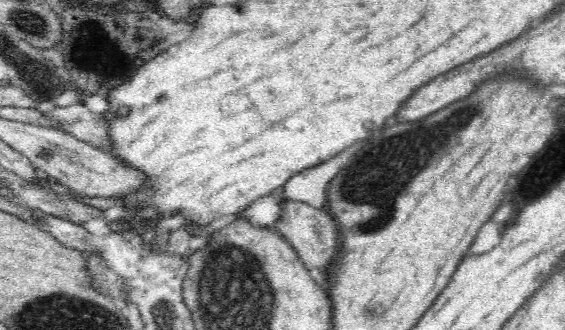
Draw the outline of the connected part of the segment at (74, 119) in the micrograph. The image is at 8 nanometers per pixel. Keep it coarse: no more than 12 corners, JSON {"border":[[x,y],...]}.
{"border":[[84,104],[41,106],[58,130],[98,148],[111,146],[102,113]]}

